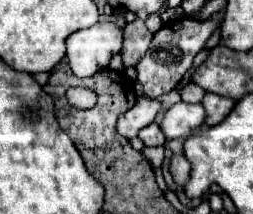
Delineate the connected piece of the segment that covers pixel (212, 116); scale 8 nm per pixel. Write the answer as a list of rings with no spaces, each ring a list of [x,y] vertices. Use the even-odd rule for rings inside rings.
[[[206,94],[204,98],[202,98],[202,106],[204,106],[204,110],[206,110],[206,124],[208,126],[216,126],[216,124],[220,124],[224,118],[226,118],[226,114],[234,108],[234,100],[232,98],[222,98],[222,96],[218,96],[218,94]]]

